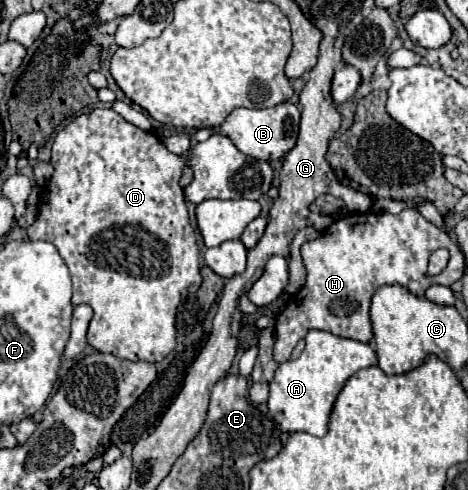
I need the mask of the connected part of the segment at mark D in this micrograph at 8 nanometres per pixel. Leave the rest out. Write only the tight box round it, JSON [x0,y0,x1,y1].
[28,109,202,363]

